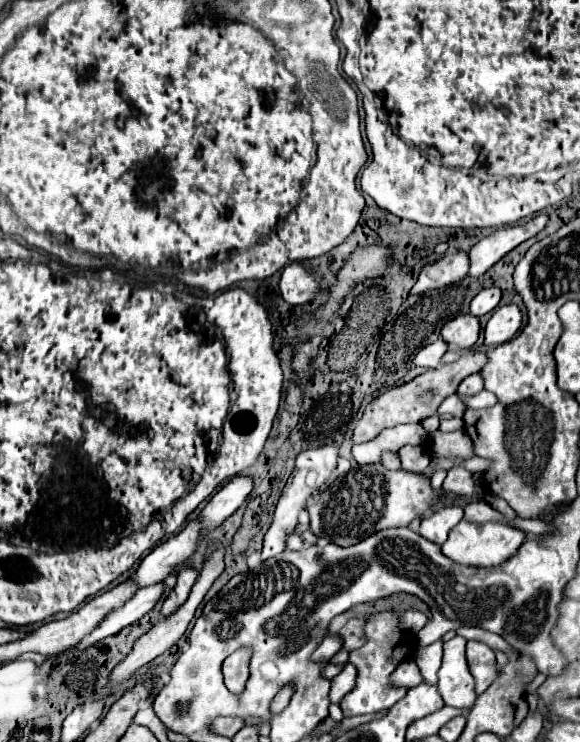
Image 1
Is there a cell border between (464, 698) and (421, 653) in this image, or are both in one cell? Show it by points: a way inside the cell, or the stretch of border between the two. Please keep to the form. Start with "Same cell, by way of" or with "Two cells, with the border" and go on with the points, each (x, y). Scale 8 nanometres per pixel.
Two cells, with the border (437, 685), (439, 681), (438, 671), (440, 670), (441, 662), (443, 659), (443, 643)

